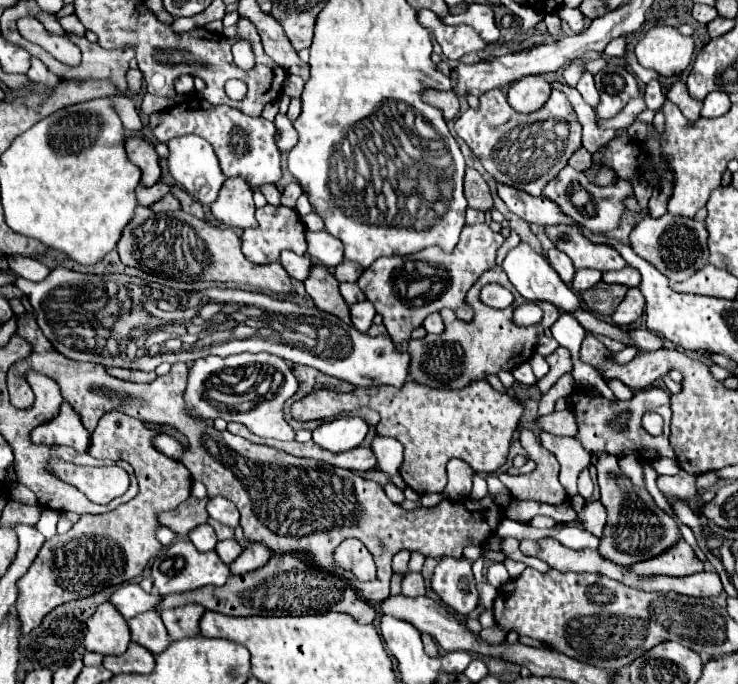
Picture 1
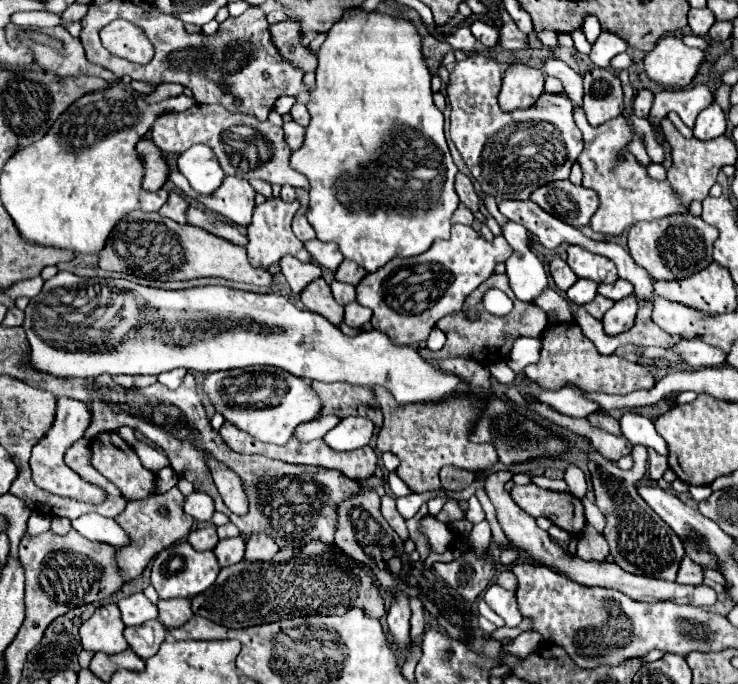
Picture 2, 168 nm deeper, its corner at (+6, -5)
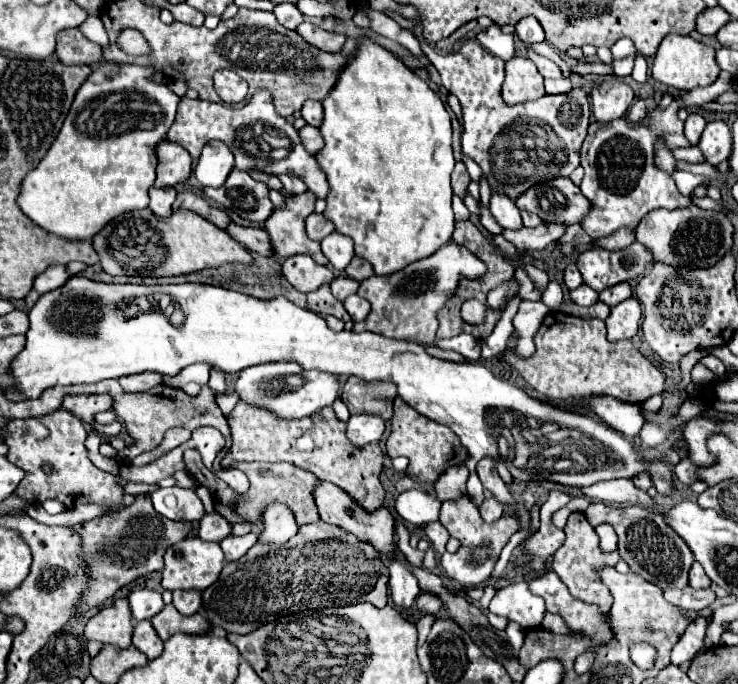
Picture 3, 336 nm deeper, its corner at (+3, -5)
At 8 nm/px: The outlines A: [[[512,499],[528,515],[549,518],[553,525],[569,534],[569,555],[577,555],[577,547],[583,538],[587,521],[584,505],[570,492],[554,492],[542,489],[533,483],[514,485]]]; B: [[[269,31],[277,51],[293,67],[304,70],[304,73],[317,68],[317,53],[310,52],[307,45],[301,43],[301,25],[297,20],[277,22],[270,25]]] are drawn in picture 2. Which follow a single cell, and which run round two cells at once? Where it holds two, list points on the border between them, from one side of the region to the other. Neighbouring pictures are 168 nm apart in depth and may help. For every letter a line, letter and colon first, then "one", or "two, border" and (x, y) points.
A: one
B: one

